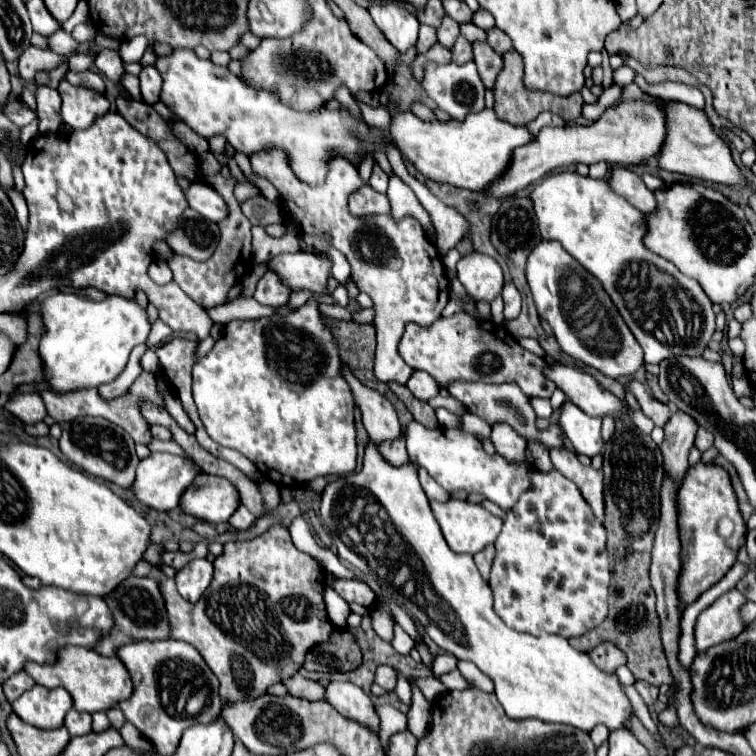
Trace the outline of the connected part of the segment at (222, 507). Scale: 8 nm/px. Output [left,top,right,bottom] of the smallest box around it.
[180,473,240,523]

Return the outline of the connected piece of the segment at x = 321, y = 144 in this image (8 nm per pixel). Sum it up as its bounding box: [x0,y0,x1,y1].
[154,49,386,185]

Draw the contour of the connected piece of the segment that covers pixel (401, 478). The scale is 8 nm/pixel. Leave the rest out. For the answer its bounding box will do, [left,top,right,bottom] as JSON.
[320,443,634,733]

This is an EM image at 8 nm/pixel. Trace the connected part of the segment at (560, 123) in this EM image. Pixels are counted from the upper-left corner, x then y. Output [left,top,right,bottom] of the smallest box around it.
[526,113,566,135]

